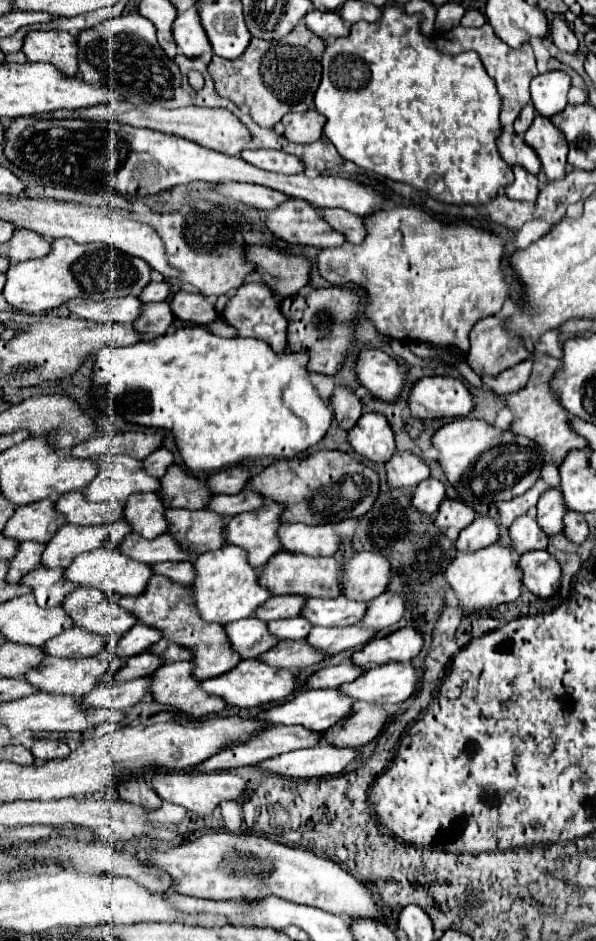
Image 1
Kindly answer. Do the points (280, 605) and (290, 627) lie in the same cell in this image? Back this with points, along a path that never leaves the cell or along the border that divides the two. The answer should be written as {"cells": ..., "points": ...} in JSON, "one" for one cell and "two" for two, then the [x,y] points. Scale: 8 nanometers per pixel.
{"cells":"two","points":[[268,623],[271,620],[294,618],[295,616],[302,615]]}

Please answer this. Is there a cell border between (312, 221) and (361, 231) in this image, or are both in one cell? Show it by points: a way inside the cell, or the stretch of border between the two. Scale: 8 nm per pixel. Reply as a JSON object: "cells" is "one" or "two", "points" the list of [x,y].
{"cells":"two","points":[[320,209],[320,213],[326,217],[327,222],[330,222],[335,230],[338,230],[341,234],[345,235],[345,238],[348,238],[348,243]]}

